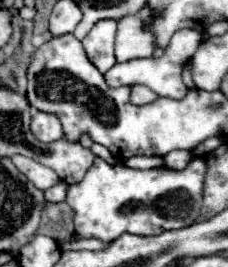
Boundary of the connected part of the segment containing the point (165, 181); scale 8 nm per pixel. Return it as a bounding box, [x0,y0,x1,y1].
[66,157,206,241]

